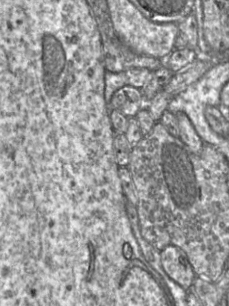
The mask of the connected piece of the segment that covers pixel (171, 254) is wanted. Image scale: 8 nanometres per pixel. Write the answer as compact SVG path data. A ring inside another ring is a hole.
M175 246L160 249L160 263L163 272L185 289L190 288L197 276L187 256Z

